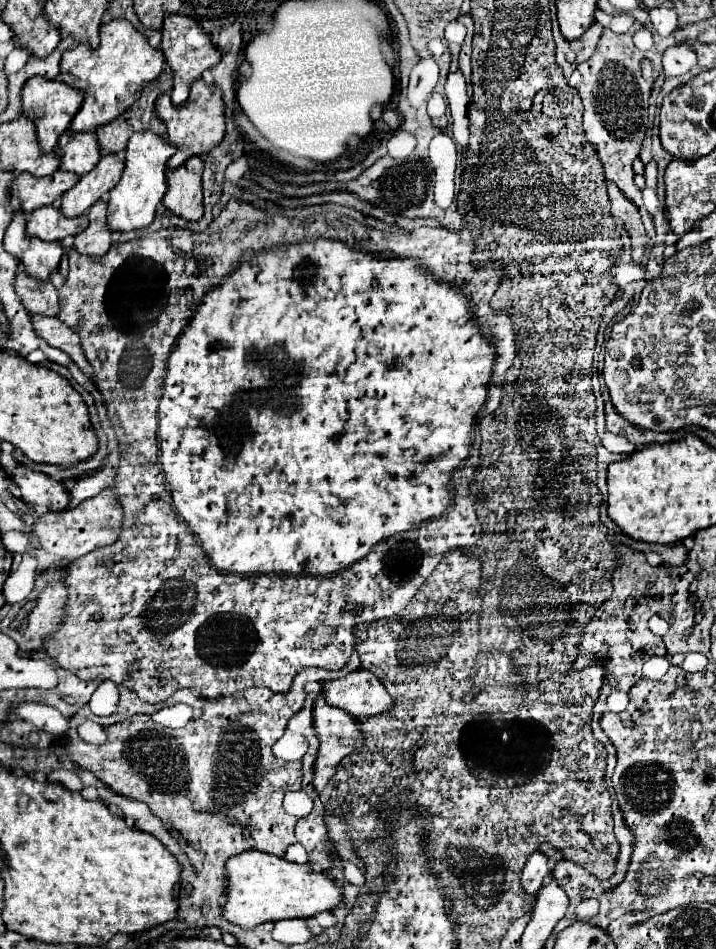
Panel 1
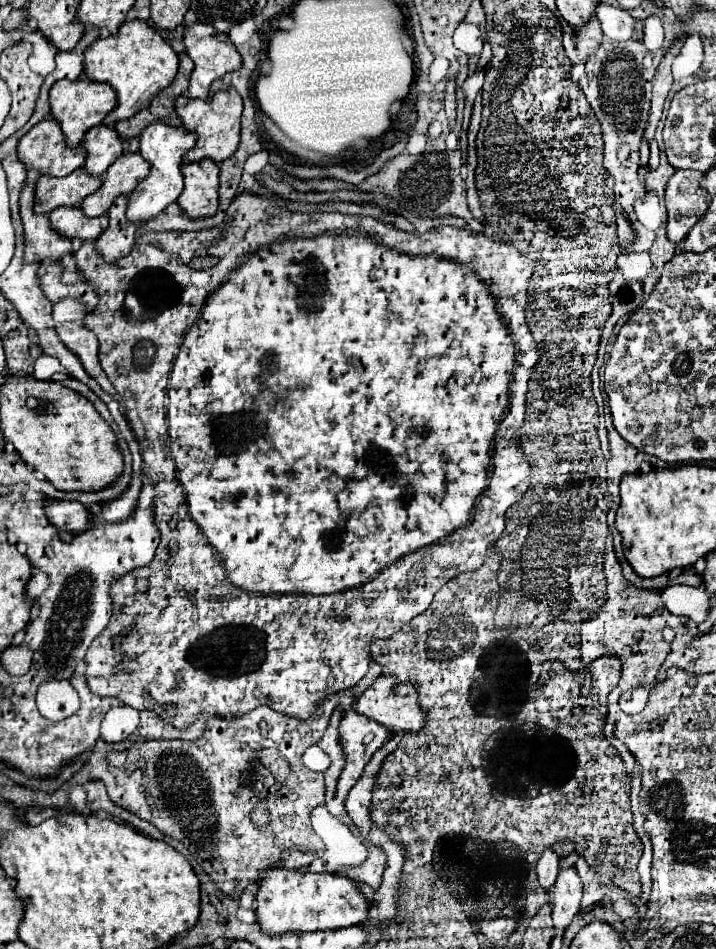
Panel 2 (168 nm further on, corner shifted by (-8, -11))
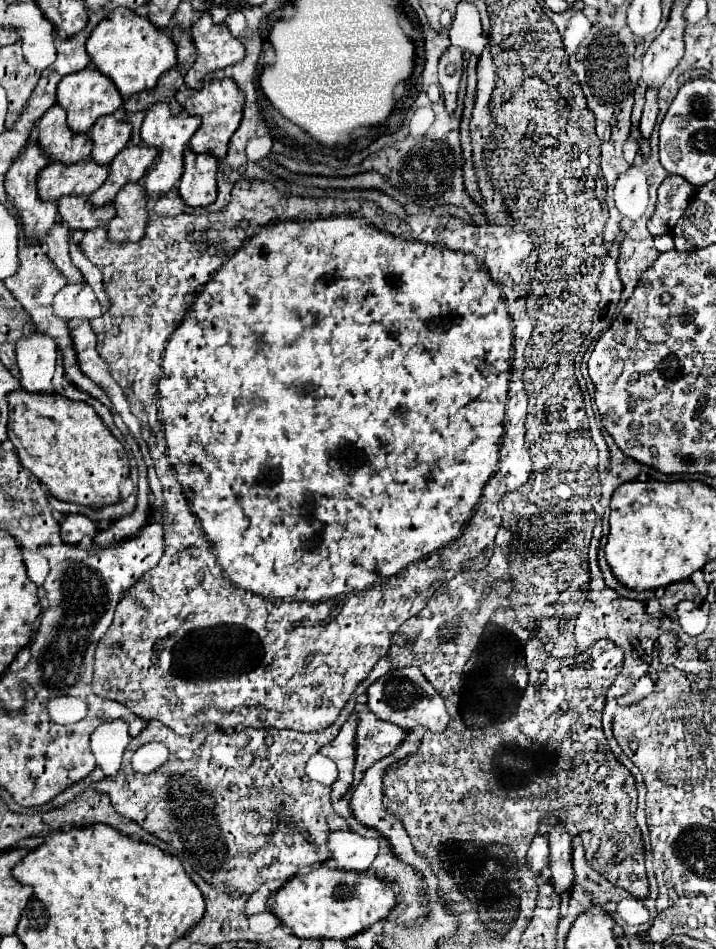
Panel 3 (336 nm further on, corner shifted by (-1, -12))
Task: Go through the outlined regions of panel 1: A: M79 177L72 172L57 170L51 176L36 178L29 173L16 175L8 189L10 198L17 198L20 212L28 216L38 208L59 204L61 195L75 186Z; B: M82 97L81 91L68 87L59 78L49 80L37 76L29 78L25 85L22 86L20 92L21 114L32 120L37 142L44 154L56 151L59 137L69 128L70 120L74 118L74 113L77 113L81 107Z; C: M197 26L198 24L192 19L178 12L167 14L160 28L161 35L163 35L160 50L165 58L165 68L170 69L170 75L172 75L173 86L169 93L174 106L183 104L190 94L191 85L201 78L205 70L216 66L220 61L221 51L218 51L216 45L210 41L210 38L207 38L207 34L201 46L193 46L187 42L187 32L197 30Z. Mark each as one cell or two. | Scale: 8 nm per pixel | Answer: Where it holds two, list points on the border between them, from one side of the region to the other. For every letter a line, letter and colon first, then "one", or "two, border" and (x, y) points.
A: one
B: one
C: one

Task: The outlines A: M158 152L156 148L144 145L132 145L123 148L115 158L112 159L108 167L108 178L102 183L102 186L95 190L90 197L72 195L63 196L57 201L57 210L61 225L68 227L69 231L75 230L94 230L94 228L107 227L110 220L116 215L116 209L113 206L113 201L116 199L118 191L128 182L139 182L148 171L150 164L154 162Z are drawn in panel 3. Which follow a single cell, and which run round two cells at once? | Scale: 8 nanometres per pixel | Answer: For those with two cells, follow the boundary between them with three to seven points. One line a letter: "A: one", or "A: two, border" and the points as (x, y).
A: two, border (88, 198), (93, 207), (112, 203)

